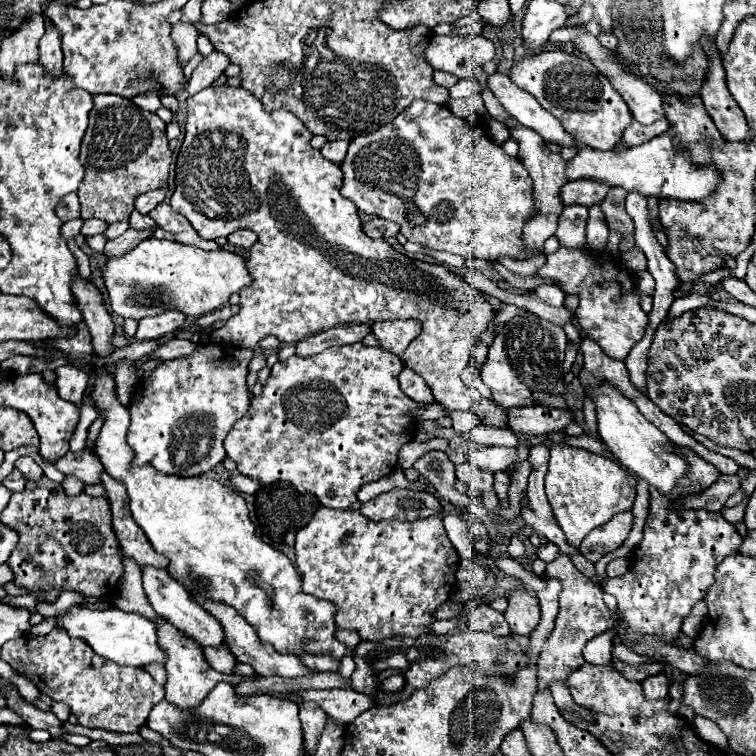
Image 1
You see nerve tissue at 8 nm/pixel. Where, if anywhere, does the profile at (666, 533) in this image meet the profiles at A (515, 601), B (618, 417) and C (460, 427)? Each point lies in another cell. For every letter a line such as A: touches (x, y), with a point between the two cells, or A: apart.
A: apart
B: touches (660, 491)
C: apart

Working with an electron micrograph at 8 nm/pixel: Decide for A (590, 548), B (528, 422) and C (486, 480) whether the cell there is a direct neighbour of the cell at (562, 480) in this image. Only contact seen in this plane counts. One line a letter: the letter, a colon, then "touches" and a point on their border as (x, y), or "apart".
A: touches (602, 525)
B: touches (524, 433)
C: apart

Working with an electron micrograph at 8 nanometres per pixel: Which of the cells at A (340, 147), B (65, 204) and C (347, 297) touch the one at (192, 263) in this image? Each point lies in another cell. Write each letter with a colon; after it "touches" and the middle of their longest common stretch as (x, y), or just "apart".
A: apart
B: apart
C: touches (250, 275)

